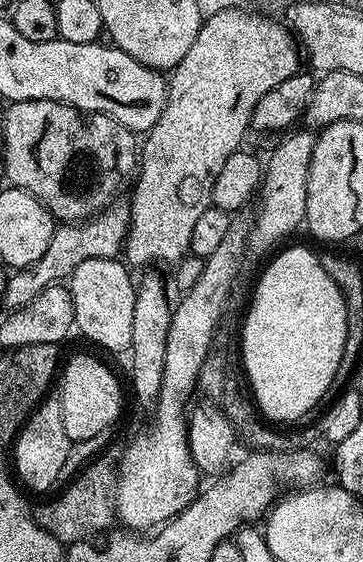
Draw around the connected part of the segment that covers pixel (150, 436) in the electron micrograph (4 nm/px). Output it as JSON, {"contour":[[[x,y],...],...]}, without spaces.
{"contour":[[[237,212],[230,217],[227,236],[223,236],[219,248],[215,248],[211,256],[204,258],[203,276],[199,276],[195,288],[180,295],[181,303],[173,306],[171,332],[167,332],[167,360],[163,360],[161,391],[156,406],[151,410],[153,423],[119,458],[115,514],[119,522],[125,525],[122,527],[130,531],[149,532],[164,526],[179,512],[183,512],[183,508],[190,506],[199,493],[203,475],[189,447],[189,397],[193,390],[198,389],[199,372],[211,357],[212,350],[209,349],[213,346],[213,333],[221,322],[225,305],[229,302],[229,293],[237,282],[237,273],[241,270],[241,253],[246,253],[247,235],[253,220],[254,215],[249,212]]]}

